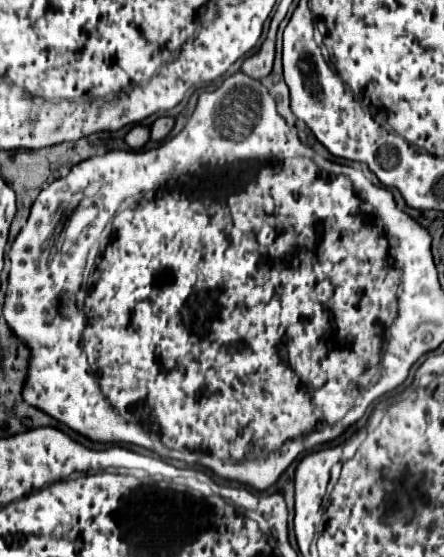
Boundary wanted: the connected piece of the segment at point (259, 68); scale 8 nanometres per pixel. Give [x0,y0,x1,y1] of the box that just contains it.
[241,31,275,79]

